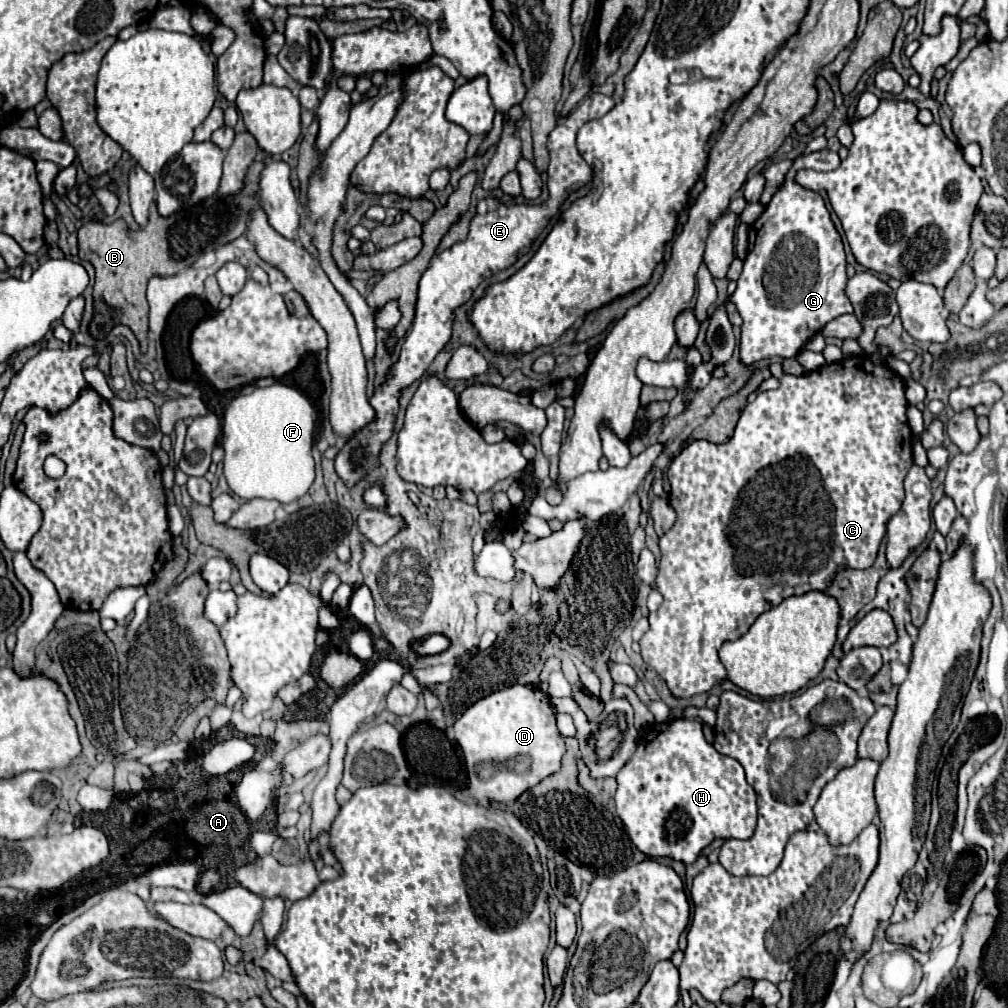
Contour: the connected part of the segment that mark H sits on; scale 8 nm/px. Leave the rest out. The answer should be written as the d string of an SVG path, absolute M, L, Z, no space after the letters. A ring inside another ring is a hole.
M672 719L666 723L654 723L642 731L638 749L632 759L616 775L616 811L622 819L632 843L648 857L672 857L694 863L698 853L714 839L750 839L756 829L758 809L756 793L746 783L742 765L718 753L702 733L702 723L694 719Z

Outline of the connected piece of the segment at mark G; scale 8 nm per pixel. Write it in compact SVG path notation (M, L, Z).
M822 149L808 155L798 155L790 167L790 171L784 175L782 187L772 195L766 211L760 215L760 219L750 225L748 231L748 257L744 261L744 271L740 279L736 281L736 291L728 297L740 317L742 317L742 343L740 343L740 357L746 365L752 365L762 359L770 357L796 357L804 343L818 333L820 327L824 327L828 321L836 319L838 315L852 313L852 303L848 301L844 287L846 287L846 253L842 239L832 223L830 211L826 209L824 199L800 187L794 183L794 175L800 169L814 169L814 171L834 171L840 165L840 157L836 151Z

